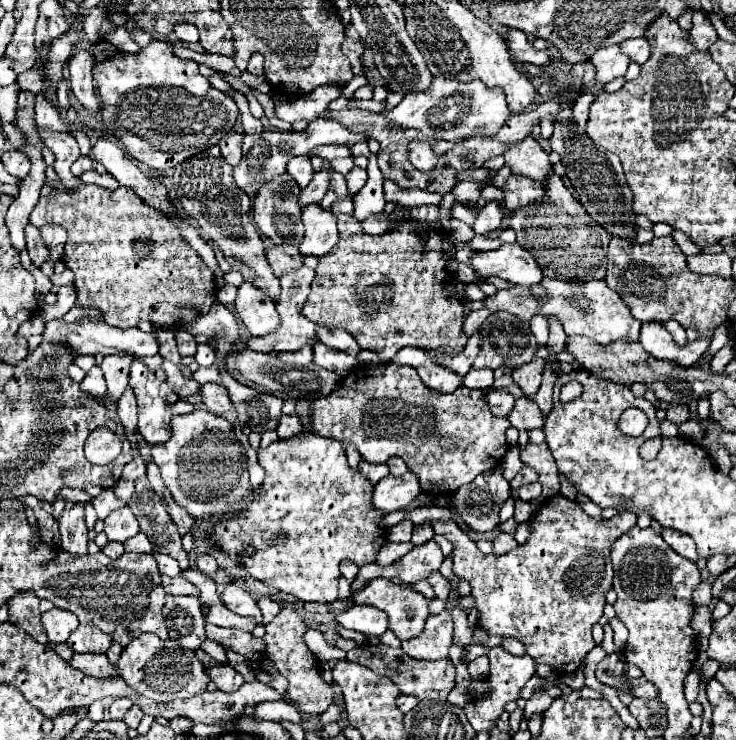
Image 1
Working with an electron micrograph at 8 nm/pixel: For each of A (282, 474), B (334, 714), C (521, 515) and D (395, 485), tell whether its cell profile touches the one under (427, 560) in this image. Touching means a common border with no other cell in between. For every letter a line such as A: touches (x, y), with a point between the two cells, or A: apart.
A: touches (367, 563)
B: apart
C: apart
D: apart

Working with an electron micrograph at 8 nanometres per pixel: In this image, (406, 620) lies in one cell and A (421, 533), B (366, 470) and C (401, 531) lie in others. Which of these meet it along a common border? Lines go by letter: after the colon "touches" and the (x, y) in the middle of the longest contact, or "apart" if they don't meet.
A: apart
B: apart
C: apart

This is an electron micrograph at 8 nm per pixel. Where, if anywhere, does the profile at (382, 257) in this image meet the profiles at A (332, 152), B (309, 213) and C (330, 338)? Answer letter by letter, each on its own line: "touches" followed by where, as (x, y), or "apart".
A: apart
B: touches (338, 238)
C: touches (344, 330)

